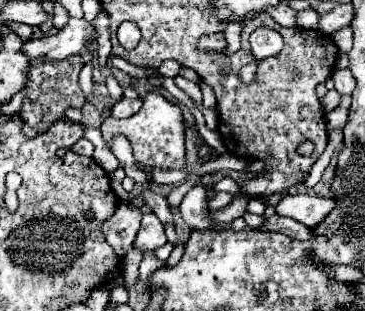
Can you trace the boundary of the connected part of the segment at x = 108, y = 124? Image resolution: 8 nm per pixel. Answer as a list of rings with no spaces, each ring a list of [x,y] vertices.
[[[151,91],[143,97],[143,105],[139,113],[129,119],[105,119],[101,125],[103,139],[111,143],[115,135],[125,135],[131,141],[135,161],[141,167],[167,167],[167,169],[181,169],[185,163],[185,121],[183,113],[177,105],[169,103],[161,93]]]

